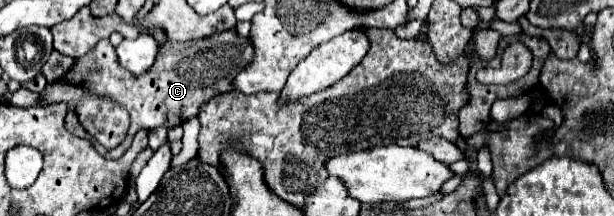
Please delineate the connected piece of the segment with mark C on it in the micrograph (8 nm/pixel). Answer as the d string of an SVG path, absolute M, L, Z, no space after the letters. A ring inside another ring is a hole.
M230 28L230 30L224 30L222 34L214 34L212 38L202 38L198 42L162 44L158 48L158 58L154 66L146 70L146 74L136 76L136 74L130 74L128 70L122 70L110 40L102 40L86 56L78 58L70 72L66 72L54 84L48 84L40 92L38 104L40 106L50 106L58 102L68 104L65 127L72 134L90 140L96 151L106 159L118 159L130 147L134 134L138 130L154 130L158 126L174 128L178 124L184 124L186 120L196 118L200 106L210 102L210 98L214 98L216 94L234 90L234 78L238 70L246 68L252 62L252 58L254 58L254 52L252 52L250 38L242 38L238 36L236 28ZM84 94L112 96L130 112L130 118L132 118L130 130L124 141L115 149L105 149L78 122L75 105Z

